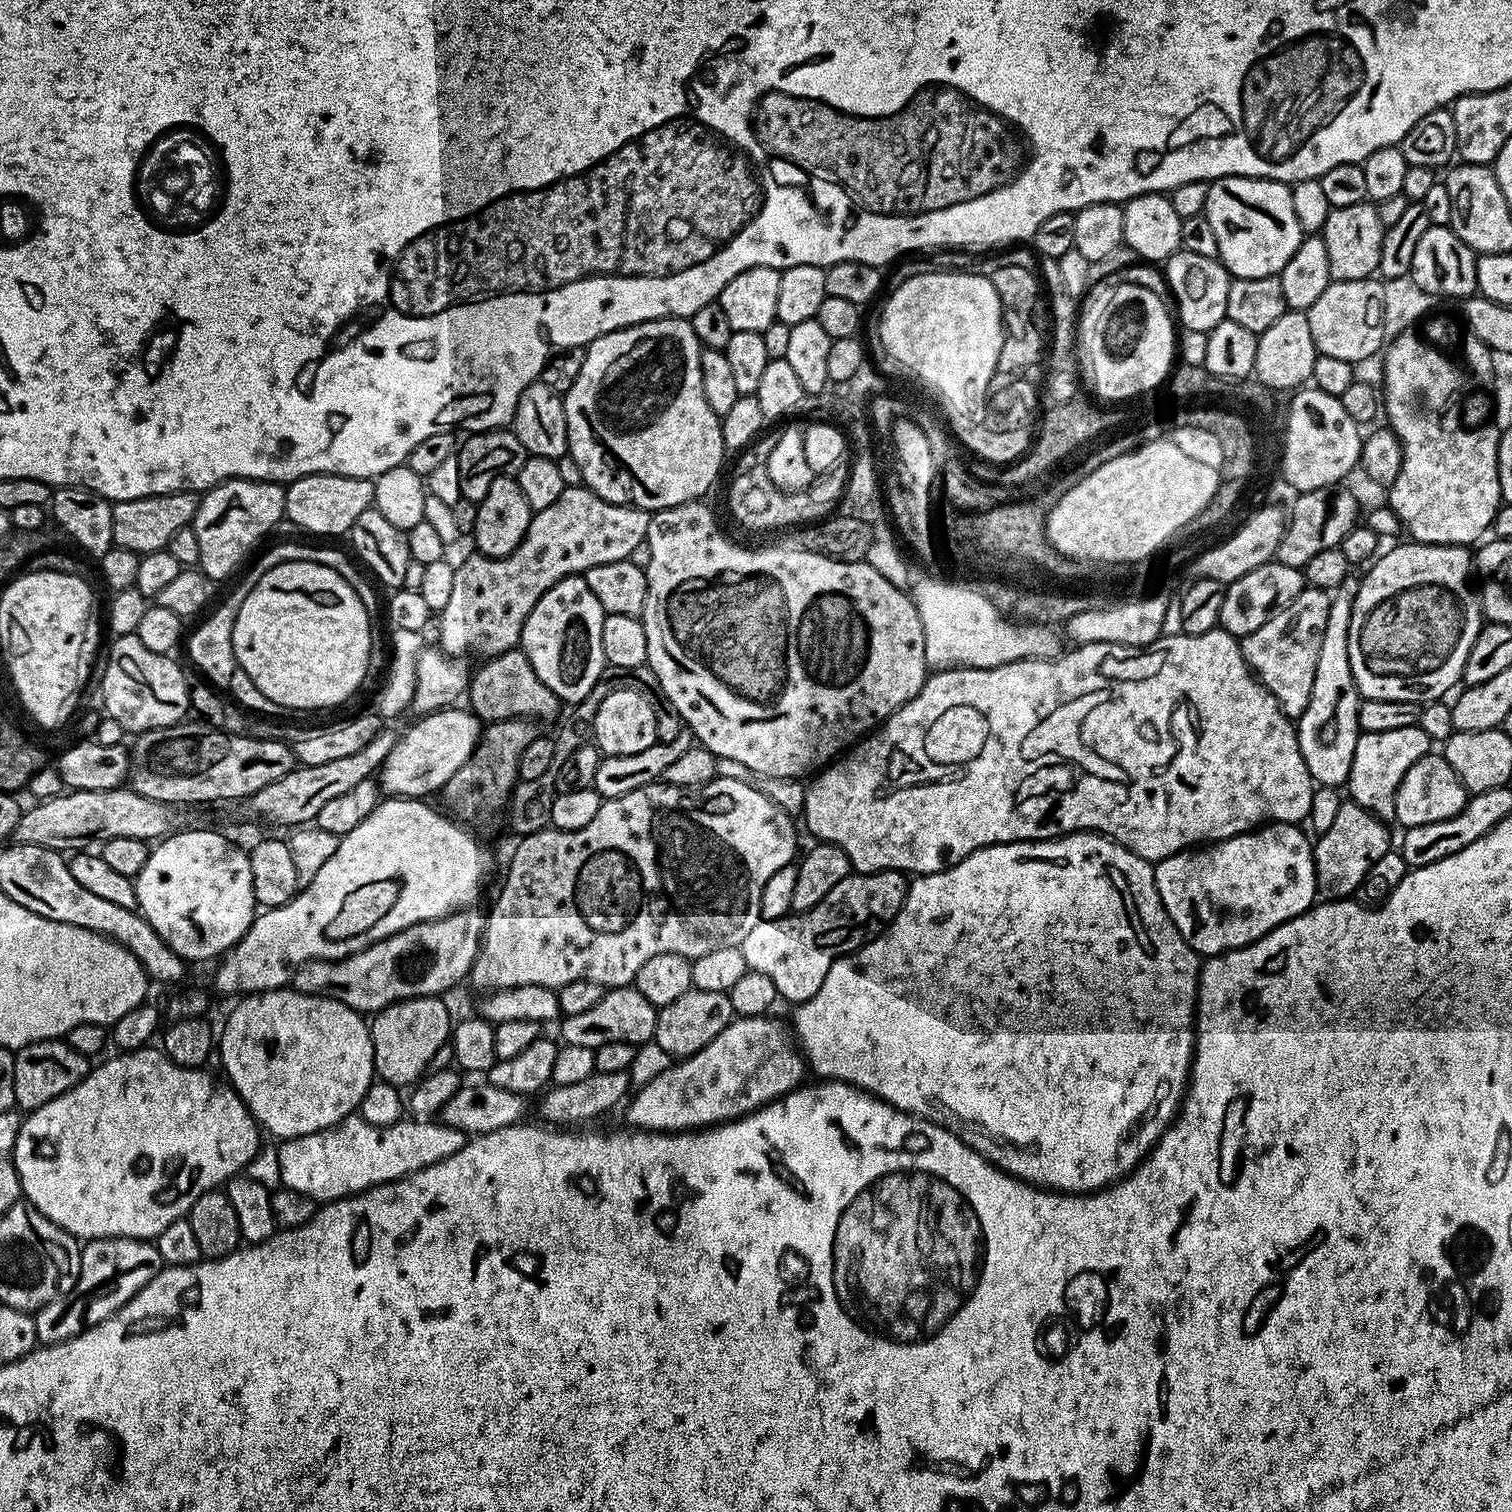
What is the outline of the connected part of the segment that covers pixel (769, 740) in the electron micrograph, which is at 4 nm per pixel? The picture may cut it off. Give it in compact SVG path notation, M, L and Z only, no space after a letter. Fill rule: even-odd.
M704 502L679 504L651 513L646 543L650 546L650 566L646 569L648 589L642 619L646 630L647 665L654 670L662 690L666 690L666 698L674 702L674 710L678 710L681 721L698 741L699 747L709 748L717 758L733 759L746 766L749 773L757 772L770 778L808 778L827 768L833 760L879 728L902 705L910 702L918 690L922 690L926 679L924 631L916 605L905 589L895 588L886 582L886 578L882 578L882 574L878 574L878 570L871 568L867 562L831 560L828 556L795 546L743 548L728 540L715 514Z

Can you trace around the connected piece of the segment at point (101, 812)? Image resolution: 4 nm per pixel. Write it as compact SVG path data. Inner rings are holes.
M121 786L114 790L98 790L97 792L74 792L65 791L63 794L41 800L31 805L33 808L25 807L20 814L18 826L14 826L11 839L18 844L29 844L30 846L42 846L43 848L55 848L65 850L64 848L79 849L87 840L96 840L103 842L110 838L138 838L149 842L159 842L165 836L172 835L173 832L181 831L184 816L179 807L166 802L158 802L146 798L142 794L133 792L131 787Z

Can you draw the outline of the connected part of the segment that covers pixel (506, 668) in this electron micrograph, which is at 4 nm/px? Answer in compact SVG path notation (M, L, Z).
M522 650L503 652L500 656L485 659L480 669L471 673L466 693L467 707L482 722L493 724L499 720L530 720L541 722L561 715L562 701L534 674L530 658Z

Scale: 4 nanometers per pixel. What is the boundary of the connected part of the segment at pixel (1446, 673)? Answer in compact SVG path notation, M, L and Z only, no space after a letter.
M1407 542L1385 551L1367 569L1364 581L1359 581L1352 617L1350 618L1350 630L1348 631L1348 649L1350 650L1350 670L1354 674L1356 689L1365 700L1415 700L1417 702L1436 702L1451 690L1457 683L1461 683L1466 666L1466 658L1470 658L1470 650L1478 638L1482 627L1482 613L1477 593L1468 585L1468 575L1474 572L1474 556L1467 547L1458 544L1417 544Z

